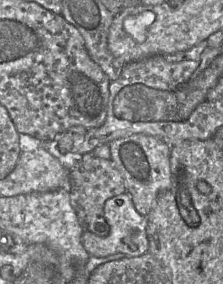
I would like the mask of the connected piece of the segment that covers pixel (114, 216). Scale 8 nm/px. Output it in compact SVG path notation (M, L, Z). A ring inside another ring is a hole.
M127 192L114 196L105 202L104 217L110 228L109 234L106 237L99 237L87 230L83 232L82 243L90 256L106 257L121 253L127 258L133 258L149 252L147 217L138 213L131 196Z

